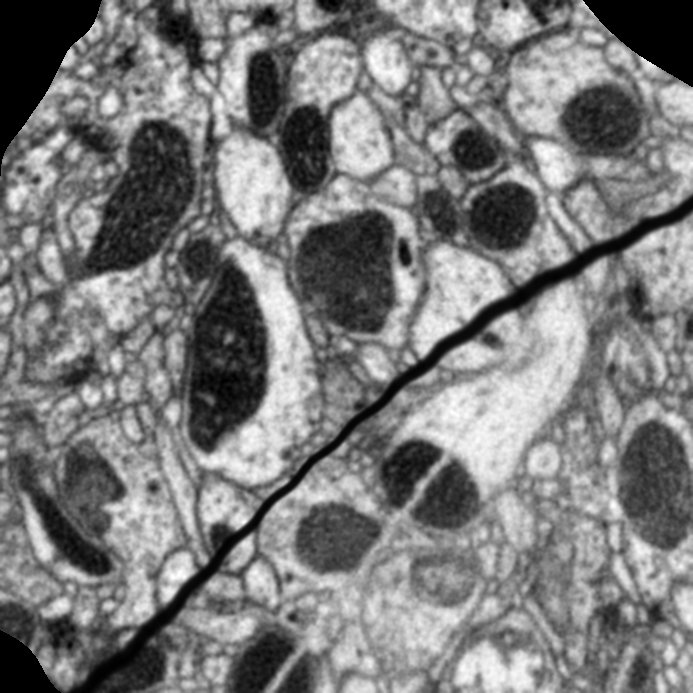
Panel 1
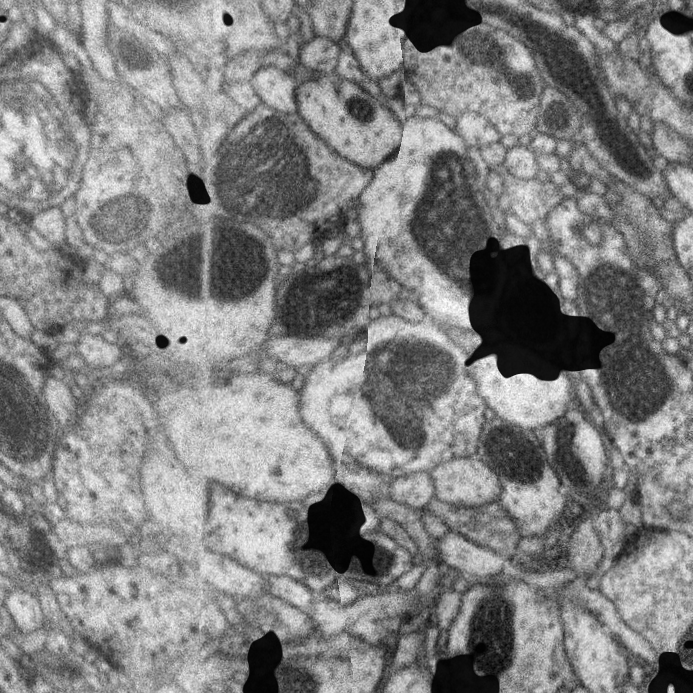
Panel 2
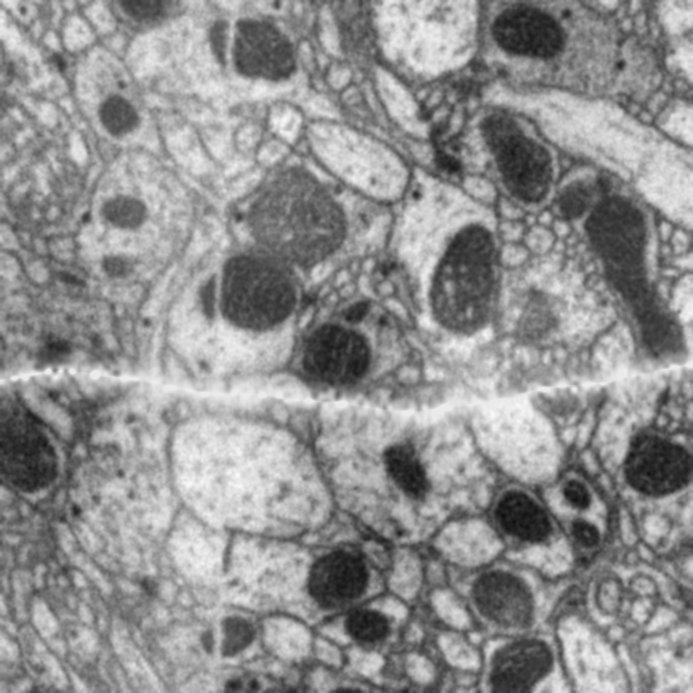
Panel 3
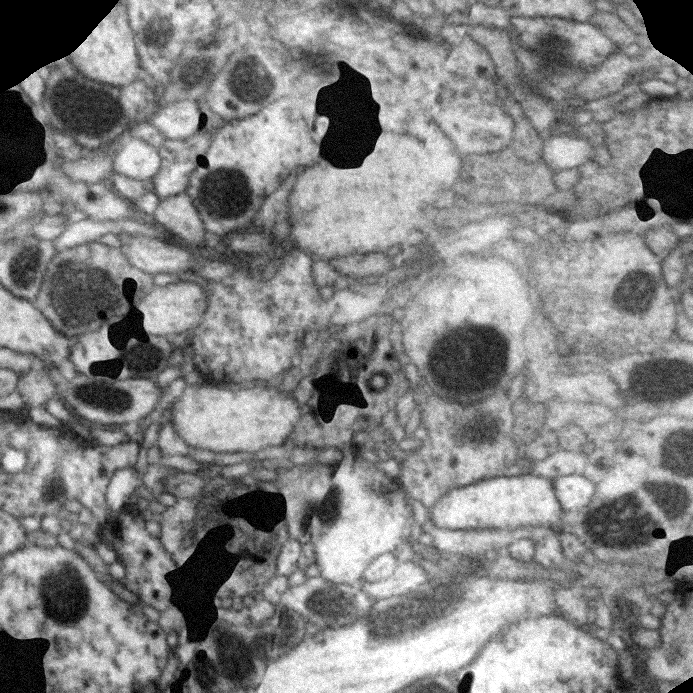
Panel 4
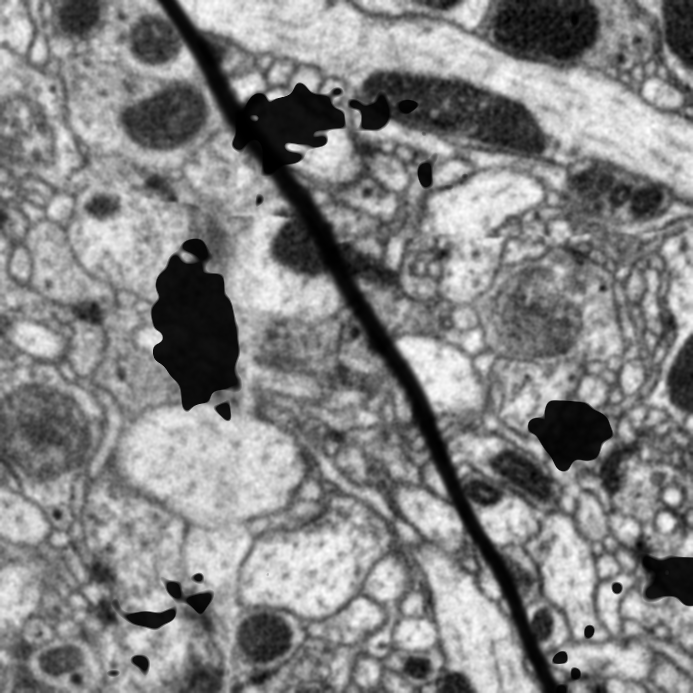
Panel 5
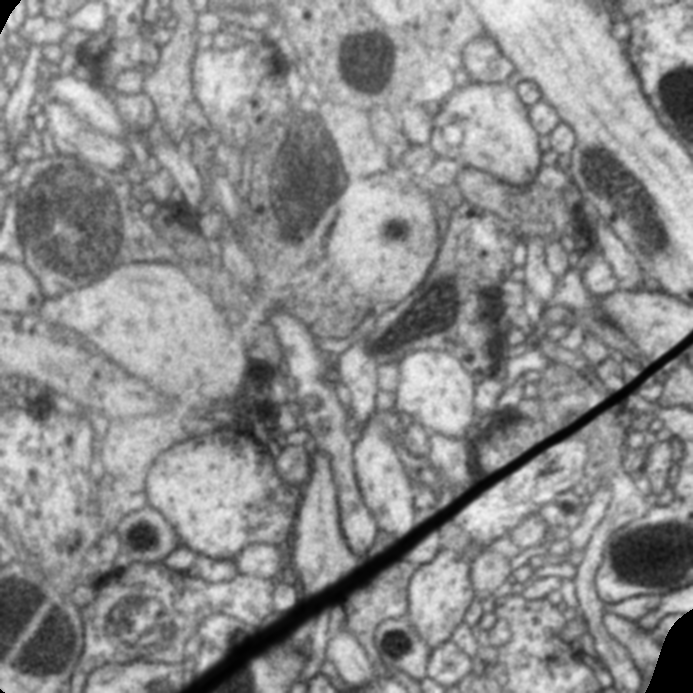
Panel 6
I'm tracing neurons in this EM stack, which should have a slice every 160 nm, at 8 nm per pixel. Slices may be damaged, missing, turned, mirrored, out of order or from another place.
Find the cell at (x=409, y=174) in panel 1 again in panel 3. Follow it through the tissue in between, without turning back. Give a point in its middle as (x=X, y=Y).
(x=406, y=577)

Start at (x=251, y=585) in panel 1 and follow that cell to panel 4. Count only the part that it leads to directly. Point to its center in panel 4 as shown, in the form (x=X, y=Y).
(x=572, y=492)

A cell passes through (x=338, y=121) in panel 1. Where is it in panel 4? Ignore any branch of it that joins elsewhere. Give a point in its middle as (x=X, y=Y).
(x=177, y=307)

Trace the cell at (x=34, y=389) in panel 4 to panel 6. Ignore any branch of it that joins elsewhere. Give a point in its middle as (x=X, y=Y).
(x=490, y=570)

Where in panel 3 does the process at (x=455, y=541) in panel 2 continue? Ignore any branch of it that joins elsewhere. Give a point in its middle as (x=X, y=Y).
(x=453, y=612)

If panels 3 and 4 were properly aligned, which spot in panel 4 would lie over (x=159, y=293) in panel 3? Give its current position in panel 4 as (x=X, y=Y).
(x=540, y=275)

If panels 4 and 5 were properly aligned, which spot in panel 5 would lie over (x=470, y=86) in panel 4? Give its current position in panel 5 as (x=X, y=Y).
(x=112, y=472)

